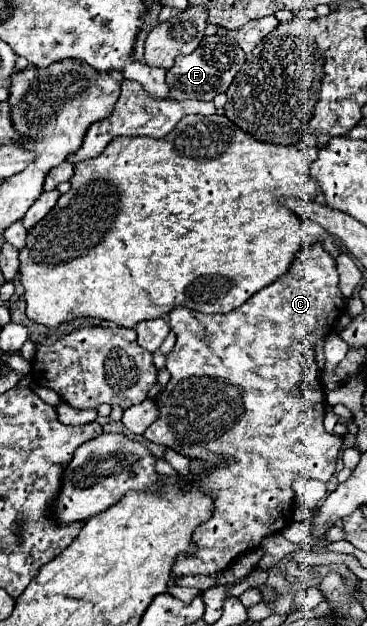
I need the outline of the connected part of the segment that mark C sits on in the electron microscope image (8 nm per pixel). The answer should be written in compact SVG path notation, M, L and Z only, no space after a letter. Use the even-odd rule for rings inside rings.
M310 244L310 246L306 246L306 248L304 248L304 250L302 250L302 252L300 252L300 256L298 256L298 258L296 258L296 262L294 262L294 266L292 266L292 268L290 268L290 270L288 270L288 272L286 272L286 274L284 274L284 276L282 276L282 278L278 278L278 280L276 280L276 282L274 282L274 284L270 284L270 286L266 286L266 288L264 288L264 290L260 290L260 292L256 292L256 294L254 294L254 296L252 296L252 298L250 298L250 300L248 300L248 302L244 302L244 304L242 304L242 306L240 306L240 308L236 308L236 310L232 310L232 312L228 312L228 314L202 314L202 312L192 312L192 310L186 310L186 308L174 308L174 312L170 312L170 314L168 314L168 318L170 318L170 328L172 328L172 332L174 332L174 334L176 334L176 346L174 346L174 348L172 348L172 352L170 352L170 354L168 354L168 364L166 364L166 368L168 368L168 372L170 372L170 382L168 382L168 384L166 384L166 390L164 390L164 392L162 392L162 396L158 396L158 408L160 408L160 418L158 418L158 420L156 420L156 422L154 422L154 424L152 424L152 426L148 426L148 428L146 428L146 432L144 432L144 438L146 438L146 440L150 440L150 442L156 442L156 444L162 444L162 446L168 446L168 448L172 448L172 450L176 450L176 452L180 452L180 454L184 454L184 456L188 456L188 458L202 458L202 460L206 460L206 462L212 462L212 464L218 464L218 468L214 468L214 470L212 470L212 472L210 472L210 474L208 474L208 476L202 476L202 478L200 478L200 480L202 480L202 484L204 484L204 490L208 490L208 492L212 492L212 494L214 494L214 496L216 496L216 504L214 504L214 514L212 514L212 518L210 518L210 520L208 520L208 522L204 522L204 524L202 524L202 526L198 526L198 530L196 530L196 532L194 532L194 536L192 536L192 538L194 538L194 542L196 542L196 548L198 548L198 552L196 552L196 554L194 554L194 556L180 556L180 558L178 558L178 560L176 560L176 564L174 564L174 576L176 576L176 578L182 578L182 576L188 576L188 574L192 574L192 576L214 576L214 574L216 574L216 572L224 572L224 570L226 570L226 568L230 568L230 566L232 566L232 564L234 564L234 560L238 560L238 558L240 558L240 556L242 556L242 554L246 554L246 552L250 552L250 550L256 550L256 548L258 548L258 546L260 546L260 542L262 542L262 538L264 538L264 536L268 536L268 534L276 534L276 532L282 532L282 530L284 530L284 526L288 526L288 524L290 524L290 522L292 522L292 520L294 520L294 512L292 512L292 506L294 506L294 490L292 490L292 484L294 484L294 482L296 482L296 480L298 480L298 478L302 478L302 476L306 476L306 478L318 478L318 480L328 480L328 478L330 478L330 476L332 476L332 474L334 474L334 470L336 470L336 466L334 466L334 462L332 462L332 460L336 460L336 456L338 456L338 452L340 452L340 448L342 448L342 440L340 440L340 438L338 438L338 436L332 436L332 434L328 434L328 432L326 432L326 428L324 428L324 414L326 414L326 412L324 412L324 410L316 410L316 408L324 408L324 388L320 388L320 368L318 368L318 364L316 364L316 360L314 360L314 348L312 348L312 346L314 346L314 344L316 344L316 340L324 340L324 336L326 336L326 334L328 334L328 332L330 332L330 328L334 328L334 322L336 322L336 318L338 318L338 316L340 316L340 308L338 308L338 304L342 304L342 306L344 306L344 302L342 302L342 300L346 300L346 298L344 298L344 296L342 296L342 292L340 292L340 288L338 288L338 272L336 272L336 262L334 262L334 260L332 260L332 256L330 256L330 254L328 254L328 252L326 252L326 250L324 250L324 248L322 248L322 246L320 246L320 244ZM298 340L312 340L312 346L310 346L310 342L308 342L308 350L306 350L306 348L304 348L304 344L302 344L302 342L298 342ZM288 348L292 348L292 350L296 350L296 354L294 354L294 356L290 356L290 358L288 358L288 356L286 356L286 350L288 350Z

